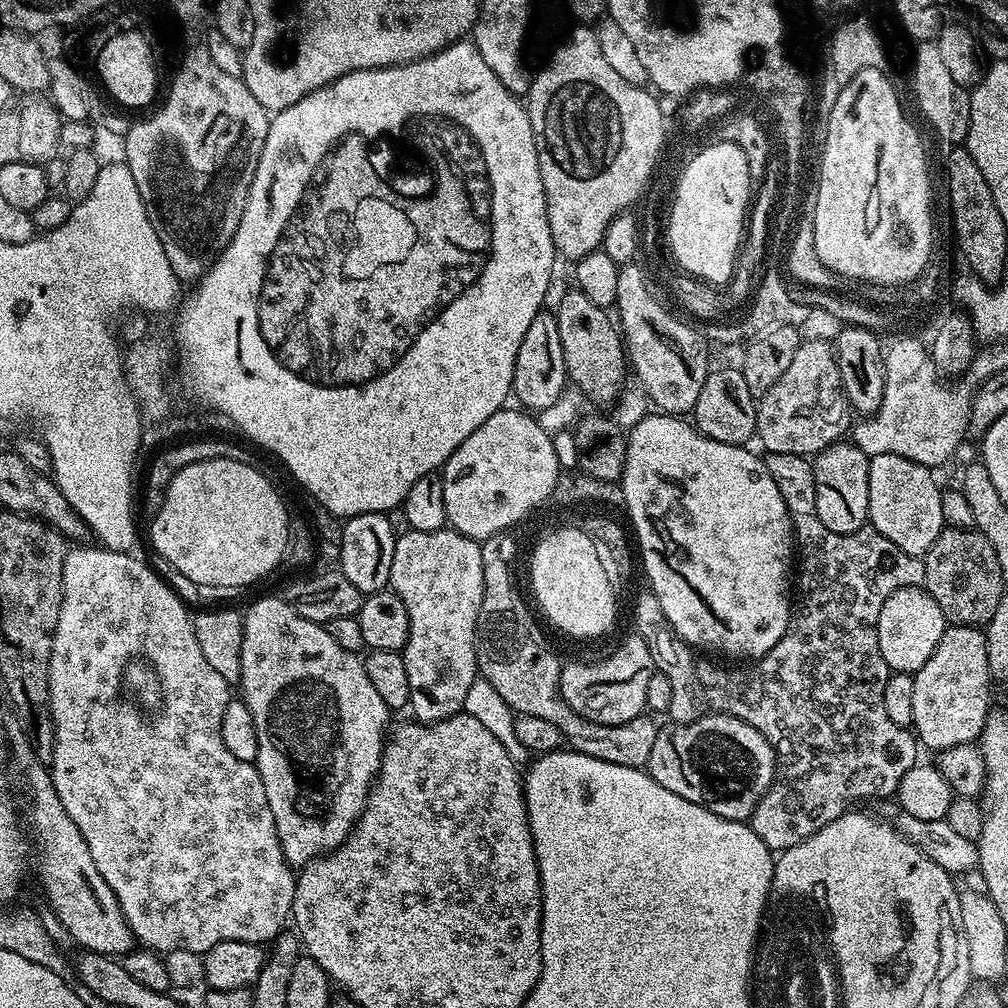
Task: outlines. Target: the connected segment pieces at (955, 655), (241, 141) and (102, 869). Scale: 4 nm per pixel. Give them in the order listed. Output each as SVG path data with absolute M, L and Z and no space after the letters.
M971 624L945 627L942 638L930 654L926 666L912 676L914 682L914 718L911 727L919 743L933 750L971 744L979 737L990 711L988 695L994 689L988 669L987 635Z
M195 51L186 57L186 62L179 61L164 109L138 121L123 133L126 144L124 163L130 174L134 174L138 194L142 194L142 202L166 250L166 258L170 258L176 279L196 282L226 250L242 222L250 186L254 182L254 170L258 170L262 146L266 142L270 112L264 107L264 101L250 94L241 77L225 74L214 63L209 63L204 52Z
M88 546L73 547L66 554L66 562L62 566L64 597L58 610L58 626L54 630L50 654L48 705L52 707L54 726L50 775L54 790L66 814L85 839L98 874L102 874L106 886L110 886L116 895L130 930L143 947L161 954L172 950L203 954L218 946L218 942L267 945L285 931L286 921L292 915L296 876L293 865L289 864L280 849L274 814L270 814L270 802L266 802L266 786L262 786L255 763L234 758L234 754L226 750L226 742L222 742L222 714L226 714L230 685L222 674L213 670L210 662L206 662L202 649L198 647L198 638L194 638L192 616L187 606L150 565L135 560L135 555L127 552L110 552L100 546L84 547Z

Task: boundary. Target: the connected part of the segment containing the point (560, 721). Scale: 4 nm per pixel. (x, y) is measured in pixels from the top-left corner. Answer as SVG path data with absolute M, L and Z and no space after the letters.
M511 531L499 532L486 538L480 544L482 550L482 606L480 621L476 623L476 667L479 675L502 696L513 712L521 716L543 718L558 726L564 735L564 743L573 752L581 752L590 758L598 758L602 762L614 762L618 766L630 766L643 769L650 758L650 750L654 747L654 738L658 731L653 717L641 714L634 717L629 724L599 724L582 718L562 698L560 689L560 670L562 660L552 653L544 632L538 621L532 617L520 588L516 585L516 540Z

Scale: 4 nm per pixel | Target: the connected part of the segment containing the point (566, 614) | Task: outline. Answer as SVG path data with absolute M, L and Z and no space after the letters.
M582 527L556 528L536 544L532 552L532 592L542 611L552 624L557 624L568 636L600 636L612 628L616 620L617 593L610 586L598 560L598 550L591 535Z

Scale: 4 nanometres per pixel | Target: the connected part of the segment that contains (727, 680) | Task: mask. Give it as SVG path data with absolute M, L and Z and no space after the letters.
M769 452L763 457L763 462L770 470L770 478L774 478L774 483L778 485L778 494L782 494L782 502L786 502L786 510L792 518L794 544L798 549L800 601L798 599L795 601L792 619L788 621L786 626L786 634L782 634L779 642L766 655L759 657L755 662L749 663L752 664L749 668L723 668L720 664L711 664L710 661L703 660L700 657L703 655L698 654L697 649L681 640L672 631L670 622L662 610L662 602L658 602L658 598L651 590L644 590L644 593L637 598L636 605L632 608L632 620L636 623L635 635L641 636L650 650L655 671L666 674L667 680L670 681L670 691L674 694L670 697L670 706L666 713L667 719L670 718L669 721L678 724L689 724L692 720L713 714L737 716L738 719L744 720L750 726L754 726L754 730L758 730L758 734L762 734L762 738L766 742L770 742L770 746L776 751L776 779L772 781L772 787L769 788L768 793L760 799L758 806L753 810L750 827L754 830L754 834L758 834L758 838L762 838L762 842L766 842L766 846L771 848L773 853L779 854L790 846L798 846L798 842L810 838L810 834L822 830L822 826L826 826L830 822L834 822L834 818L844 815L855 805L852 804L855 800L868 800L871 796L884 796L880 798L895 797L898 782L902 782L902 774L906 774L906 770L910 770L918 763L918 756L916 756L918 740L913 729L898 726L898 722L890 722L890 717L886 714L886 706L882 702L882 693L886 690L890 669L886 658L882 658L882 650L878 646L876 627L878 626L878 614L882 614L882 606L886 602L886 598L890 598L890 594L894 594L894 590L923 585L924 562L921 557L906 554L906 550L894 546L894 542L890 542L890 538L886 538L880 531L871 526L865 526L850 534L838 534L834 530L826 530L826 526L822 526L822 522L816 513L816 475L812 469L813 461L809 457L799 456L798 454Z

